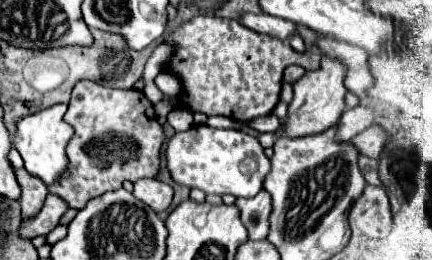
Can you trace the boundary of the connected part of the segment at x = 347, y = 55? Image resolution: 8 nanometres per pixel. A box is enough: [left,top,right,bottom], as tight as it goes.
[315,36,373,98]

